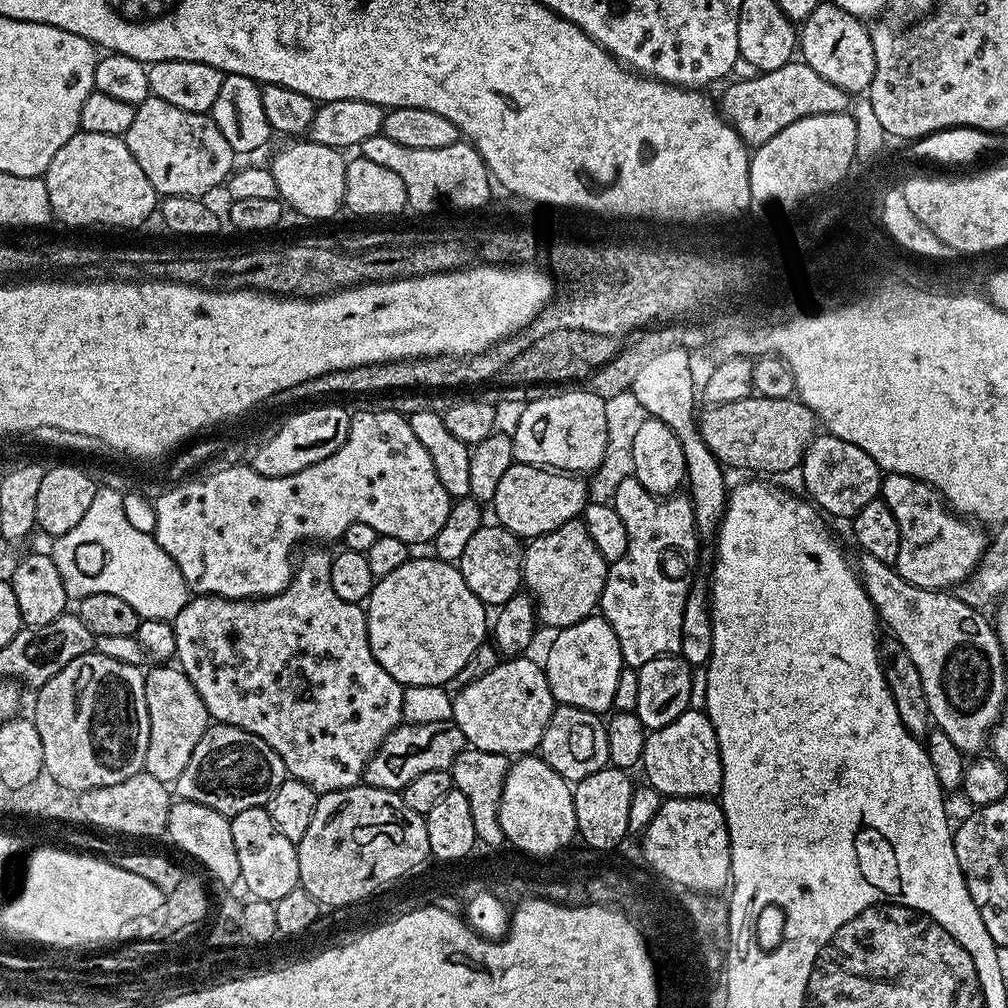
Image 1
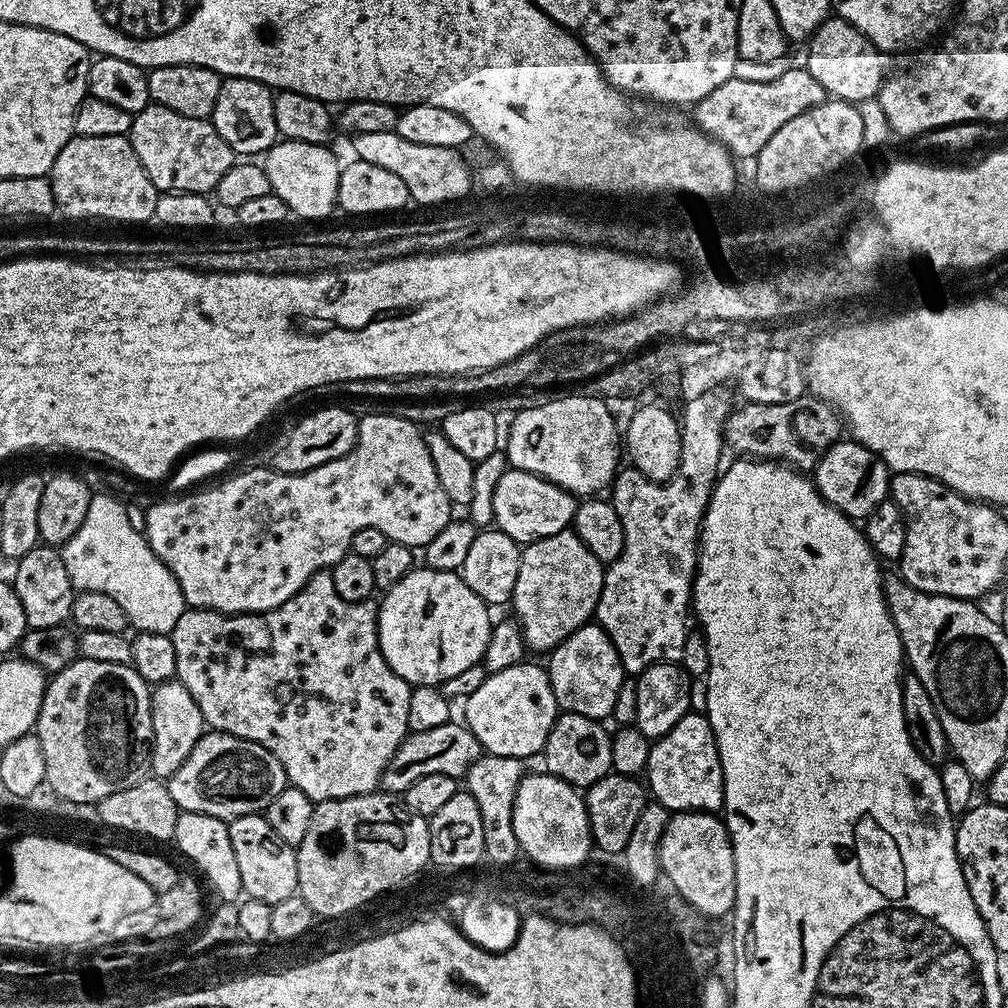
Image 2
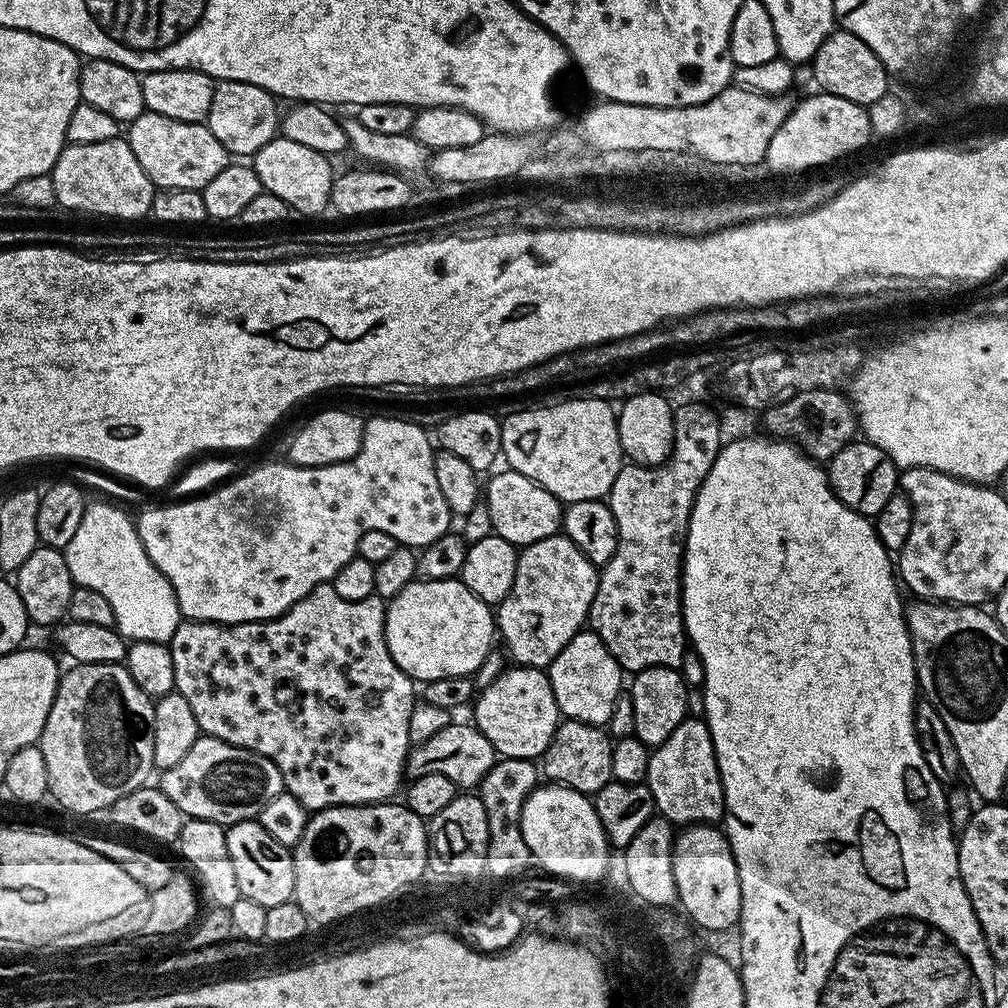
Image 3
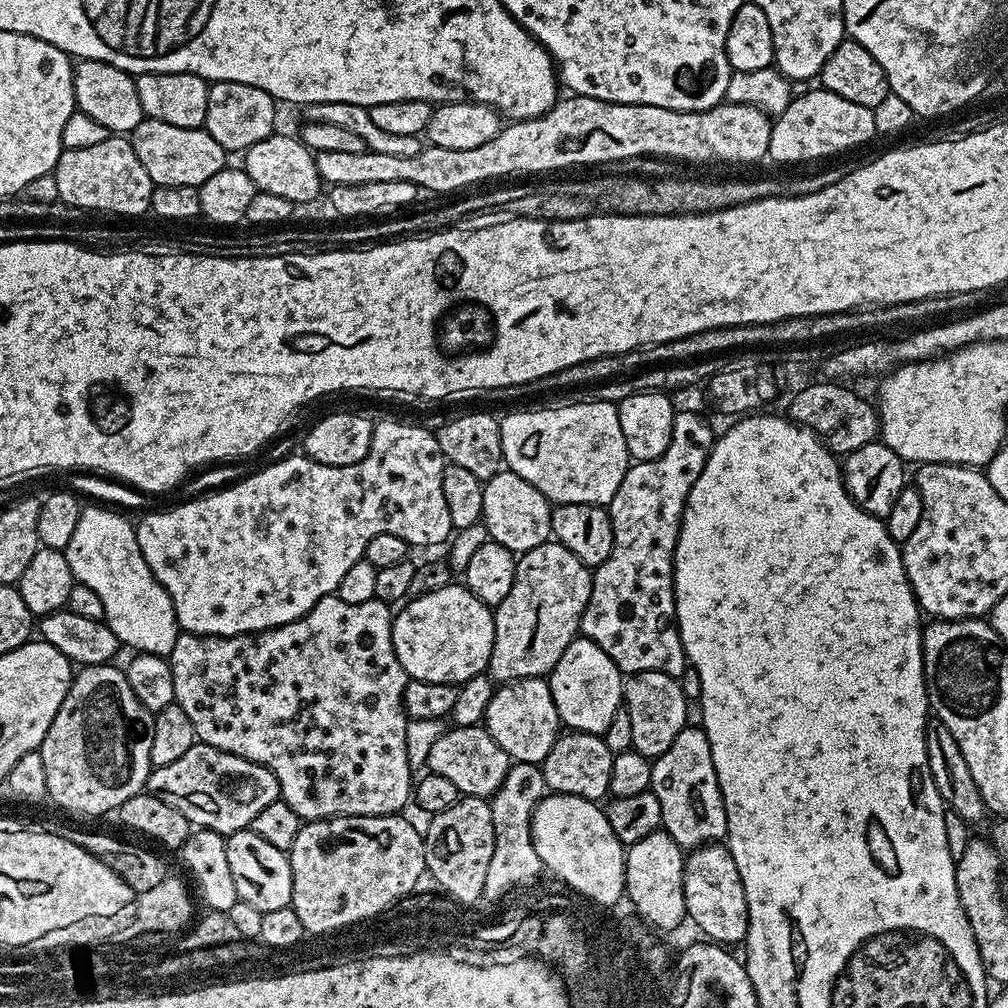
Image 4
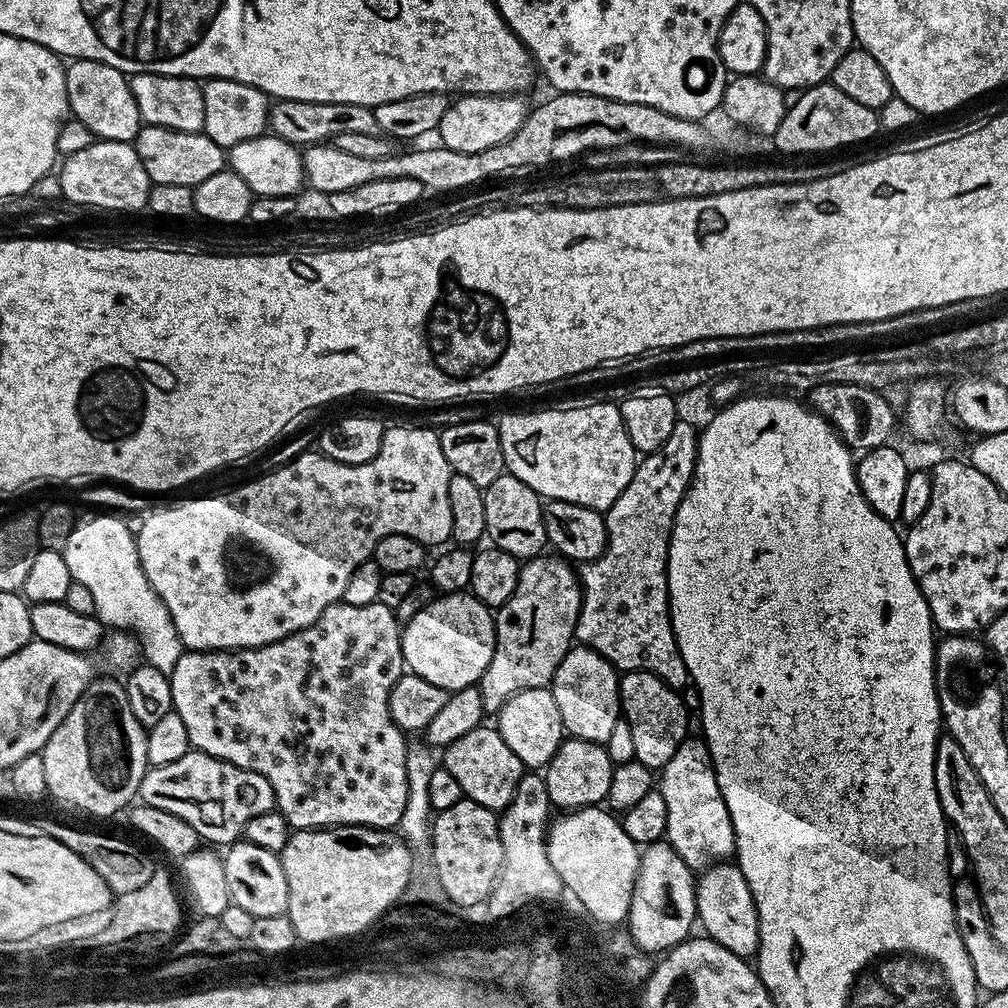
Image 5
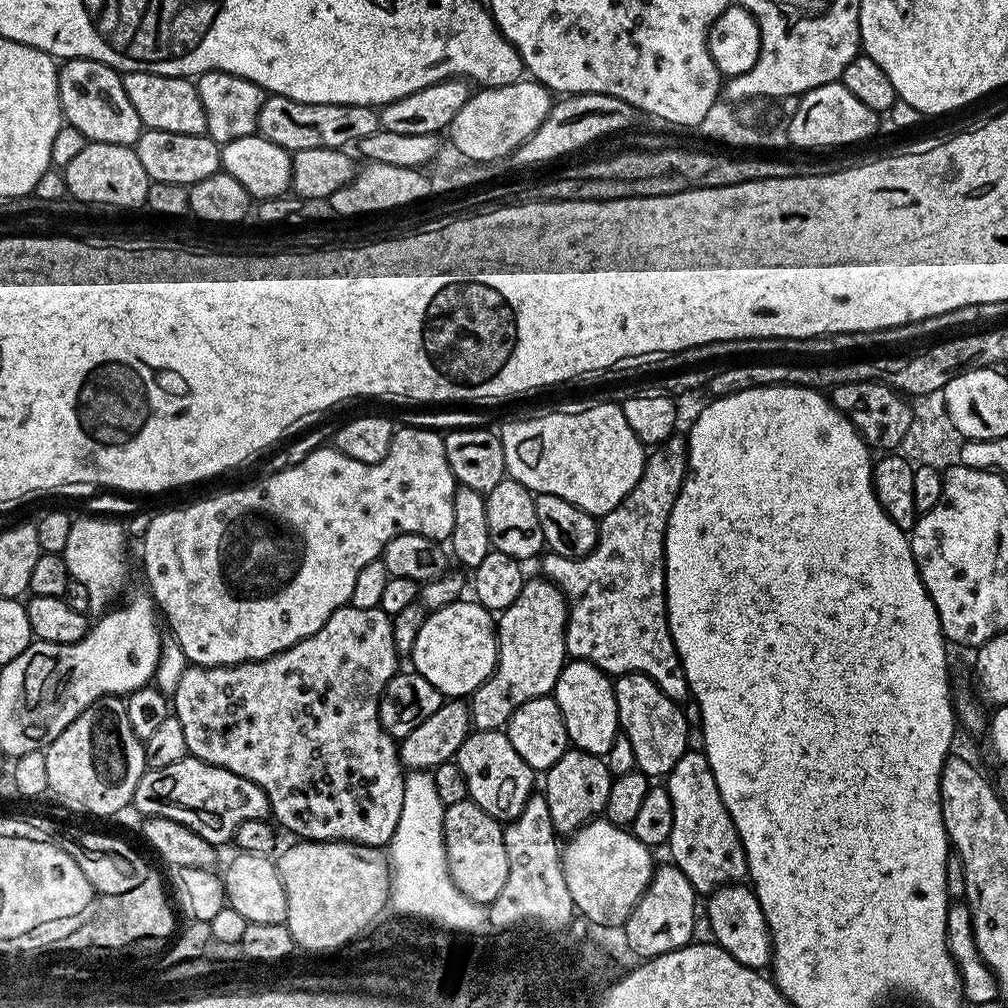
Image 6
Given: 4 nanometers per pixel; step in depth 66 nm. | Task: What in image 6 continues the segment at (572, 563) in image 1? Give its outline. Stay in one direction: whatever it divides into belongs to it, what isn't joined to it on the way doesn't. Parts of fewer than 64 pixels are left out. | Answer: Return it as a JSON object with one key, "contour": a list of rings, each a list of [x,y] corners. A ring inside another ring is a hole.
{"contour":[[[547,578],[540,580],[525,579],[522,594],[510,602],[505,612],[499,613],[496,629],[496,668],[478,686],[478,690],[470,697],[468,709],[472,715],[472,727],[478,732],[495,732],[503,729],[508,720],[522,706],[522,702],[530,702],[534,698],[552,696],[556,691],[558,674],[562,674],[568,651],[564,631],[568,625],[568,601],[564,599],[559,584],[552,583]]]}

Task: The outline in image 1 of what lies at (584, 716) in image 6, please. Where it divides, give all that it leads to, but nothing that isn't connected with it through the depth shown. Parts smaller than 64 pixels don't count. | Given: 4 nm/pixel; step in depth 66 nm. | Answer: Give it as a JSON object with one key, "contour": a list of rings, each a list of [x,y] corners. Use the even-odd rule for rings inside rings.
{"contour":[[[593,614],[582,618],[582,622],[574,622],[574,626],[559,629],[553,636],[556,637],[548,648],[548,657],[542,660],[553,701],[587,712],[607,713],[614,702],[614,690],[618,690],[618,674],[622,674],[626,666],[610,622]]]}

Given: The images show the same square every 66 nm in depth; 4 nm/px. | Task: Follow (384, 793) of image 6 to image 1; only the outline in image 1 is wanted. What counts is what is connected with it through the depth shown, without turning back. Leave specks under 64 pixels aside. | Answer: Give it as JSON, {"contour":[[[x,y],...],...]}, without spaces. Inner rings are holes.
{"contour":[[[316,546],[313,552],[308,552],[304,557],[299,557],[292,573],[292,581],[273,596],[261,596],[254,600],[231,600],[221,596],[193,595],[186,606],[180,608],[176,619],[171,621],[174,630],[174,642],[176,643],[175,663],[181,672],[194,682],[194,690],[198,690],[198,698],[206,706],[209,717],[215,723],[238,726],[250,734],[258,734],[278,758],[282,758],[284,771],[291,779],[306,782],[317,794],[352,788],[361,783],[364,768],[368,759],[376,752],[376,747],[404,720],[404,689],[400,684],[374,658],[374,650],[370,650],[370,638],[368,637],[368,614],[359,604],[342,602],[338,594],[334,594],[334,586],[330,582],[330,566],[332,565],[333,553],[323,552],[323,547]]]}

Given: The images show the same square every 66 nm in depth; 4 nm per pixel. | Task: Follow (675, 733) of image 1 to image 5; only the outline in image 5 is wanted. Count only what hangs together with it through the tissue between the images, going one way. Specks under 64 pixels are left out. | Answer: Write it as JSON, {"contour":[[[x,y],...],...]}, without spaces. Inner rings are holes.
{"contour":[[[685,738],[674,750],[674,758],[666,762],[664,768],[658,772],[658,790],[666,802],[666,843],[686,862],[686,866],[693,870],[713,868],[716,864],[731,861],[736,855],[736,835],[734,826],[730,822],[730,810],[726,810],[726,802],[720,793],[716,781],[716,768],[712,765],[712,755],[707,743],[700,738]]]}

